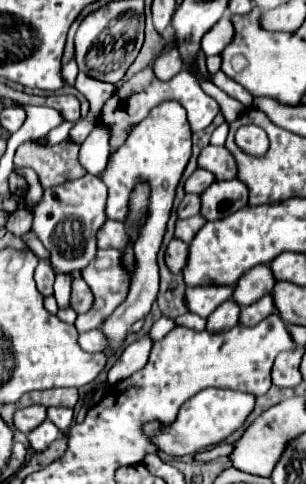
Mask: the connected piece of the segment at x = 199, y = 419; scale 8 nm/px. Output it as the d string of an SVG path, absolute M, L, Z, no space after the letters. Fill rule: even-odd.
M206 388L204 392L198 392L190 400L184 402L180 408L180 416L176 418L176 424L168 426L162 432L154 432L156 444L160 444L160 450L170 454L170 456L184 456L184 454L194 454L206 446L220 444L226 440L230 434L234 434L250 416L254 410L256 398L244 392L236 390L220 390L220 388Z

